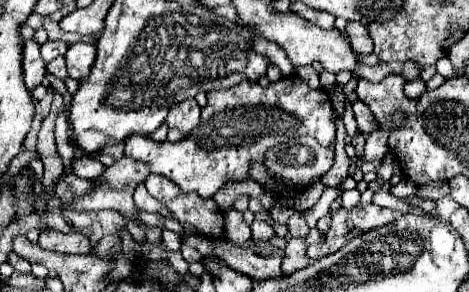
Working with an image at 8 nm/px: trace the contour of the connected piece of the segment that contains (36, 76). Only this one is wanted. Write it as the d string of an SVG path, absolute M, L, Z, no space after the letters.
M32 38L24 44L24 82L28 90L34 90L46 74L46 62L40 56L40 44Z

